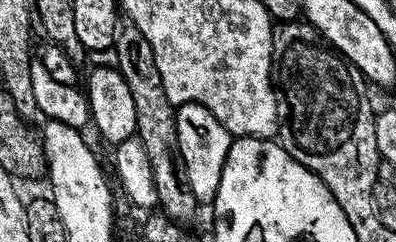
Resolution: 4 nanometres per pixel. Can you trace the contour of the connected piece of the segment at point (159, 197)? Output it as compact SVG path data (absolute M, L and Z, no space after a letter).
M131 21L125 22L119 28L116 37L115 55L115 66L122 73L126 86L134 96L135 138L139 139L142 149L146 149L146 157L150 157L150 169L154 173L154 189L159 210L169 219L181 225L187 224L187 219L195 217L198 204L190 189L190 181L186 177L186 165L180 160L176 107L166 97L166 89L162 89L162 77L158 77L150 41L142 37L140 30Z

